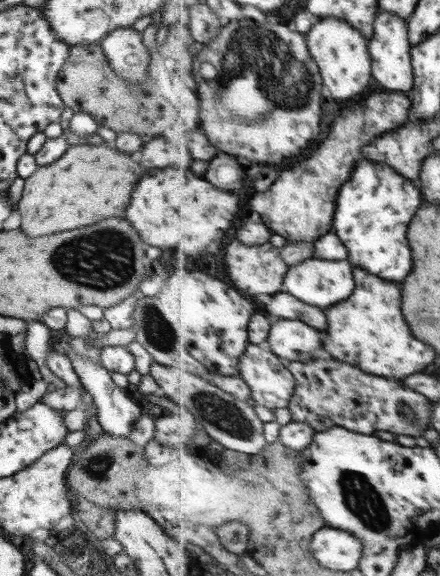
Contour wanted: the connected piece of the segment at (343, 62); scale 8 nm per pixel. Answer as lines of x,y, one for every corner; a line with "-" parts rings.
324,18
312,26
307,42
312,57
318,61
324,85
330,89
334,101
348,101
364,93
372,81
373,67
370,40
346,19

